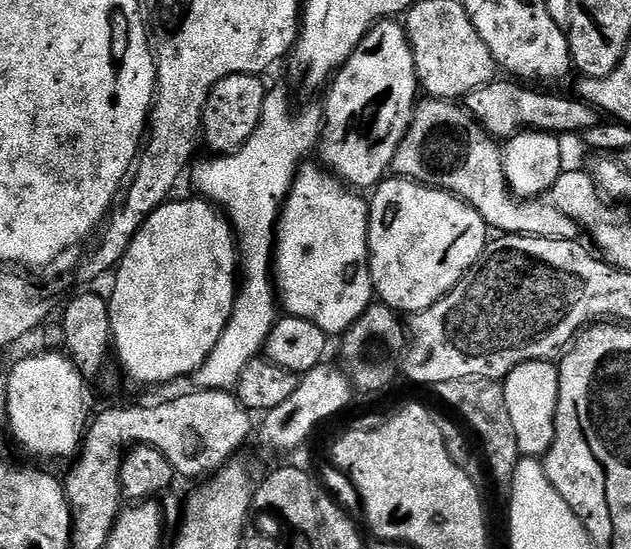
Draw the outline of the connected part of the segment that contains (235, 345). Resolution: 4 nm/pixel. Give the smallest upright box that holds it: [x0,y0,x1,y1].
[188,89,324,391]

